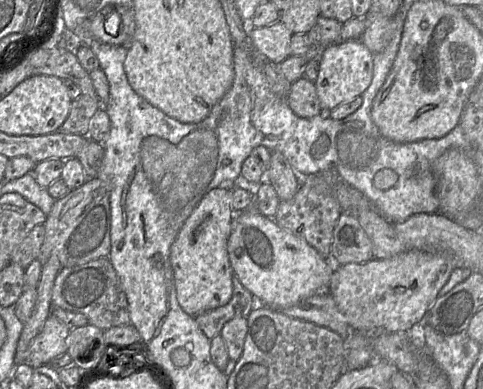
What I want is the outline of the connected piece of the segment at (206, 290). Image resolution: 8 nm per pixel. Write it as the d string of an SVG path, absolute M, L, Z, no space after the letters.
M213 188L200 201L187 218L170 248L177 300L184 312L195 317L203 312L226 305L232 297L232 268L227 251L235 212L232 209L233 190Z

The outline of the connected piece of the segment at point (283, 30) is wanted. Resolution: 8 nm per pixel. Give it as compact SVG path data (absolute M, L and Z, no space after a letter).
M281 20L264 27L249 27L249 37L253 46L269 61L275 63L281 63L291 56L292 35Z

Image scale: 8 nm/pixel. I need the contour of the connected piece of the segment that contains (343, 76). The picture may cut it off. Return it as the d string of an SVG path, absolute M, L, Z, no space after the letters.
M360 40L338 41L322 49L319 72L314 84L323 112L364 93L373 78L373 54Z

